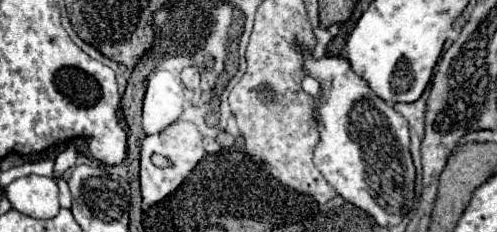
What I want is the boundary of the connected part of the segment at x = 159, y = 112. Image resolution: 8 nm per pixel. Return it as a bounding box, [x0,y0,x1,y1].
[142,69,185,135]

